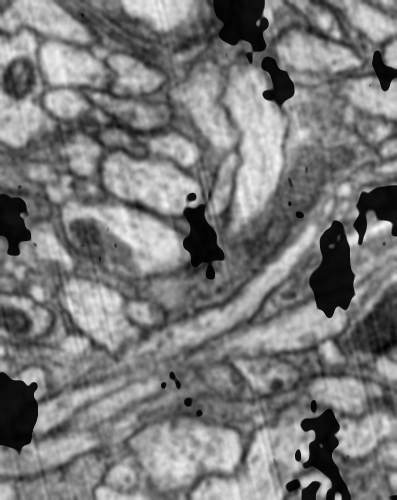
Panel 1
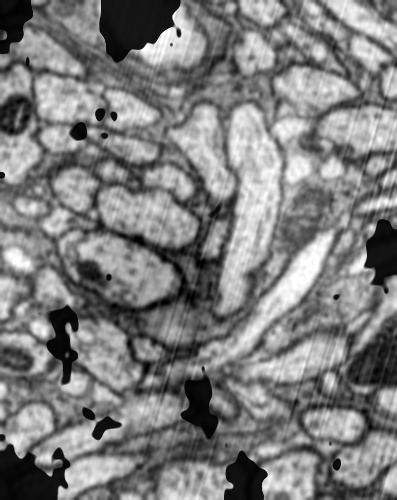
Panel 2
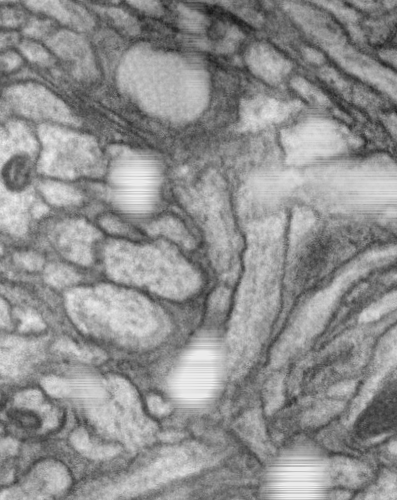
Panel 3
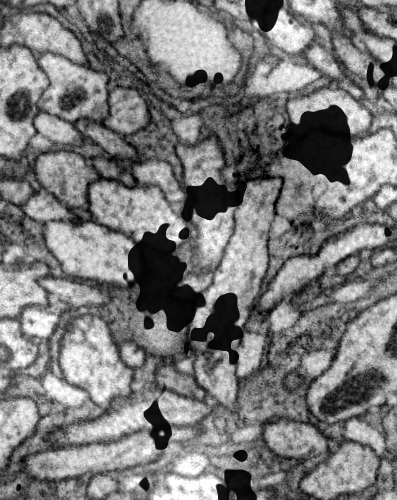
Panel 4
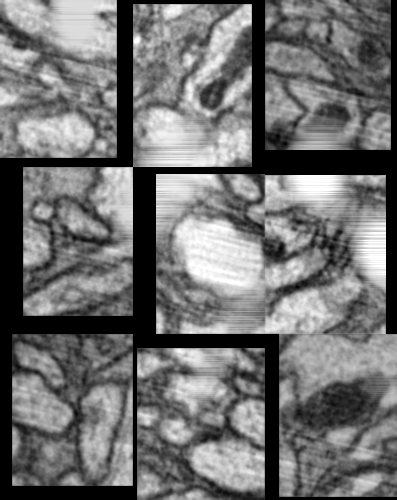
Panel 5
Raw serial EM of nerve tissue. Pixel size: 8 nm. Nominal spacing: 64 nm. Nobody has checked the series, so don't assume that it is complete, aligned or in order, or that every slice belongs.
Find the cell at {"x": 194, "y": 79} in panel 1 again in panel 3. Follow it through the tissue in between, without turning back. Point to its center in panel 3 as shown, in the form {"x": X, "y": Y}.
{"x": 209, "y": 201}

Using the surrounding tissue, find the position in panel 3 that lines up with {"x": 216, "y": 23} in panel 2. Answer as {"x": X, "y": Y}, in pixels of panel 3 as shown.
{"x": 218, "y": 74}

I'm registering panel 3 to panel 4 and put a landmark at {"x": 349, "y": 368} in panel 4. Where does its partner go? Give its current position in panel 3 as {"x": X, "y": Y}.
{"x": 375, "y": 393}

